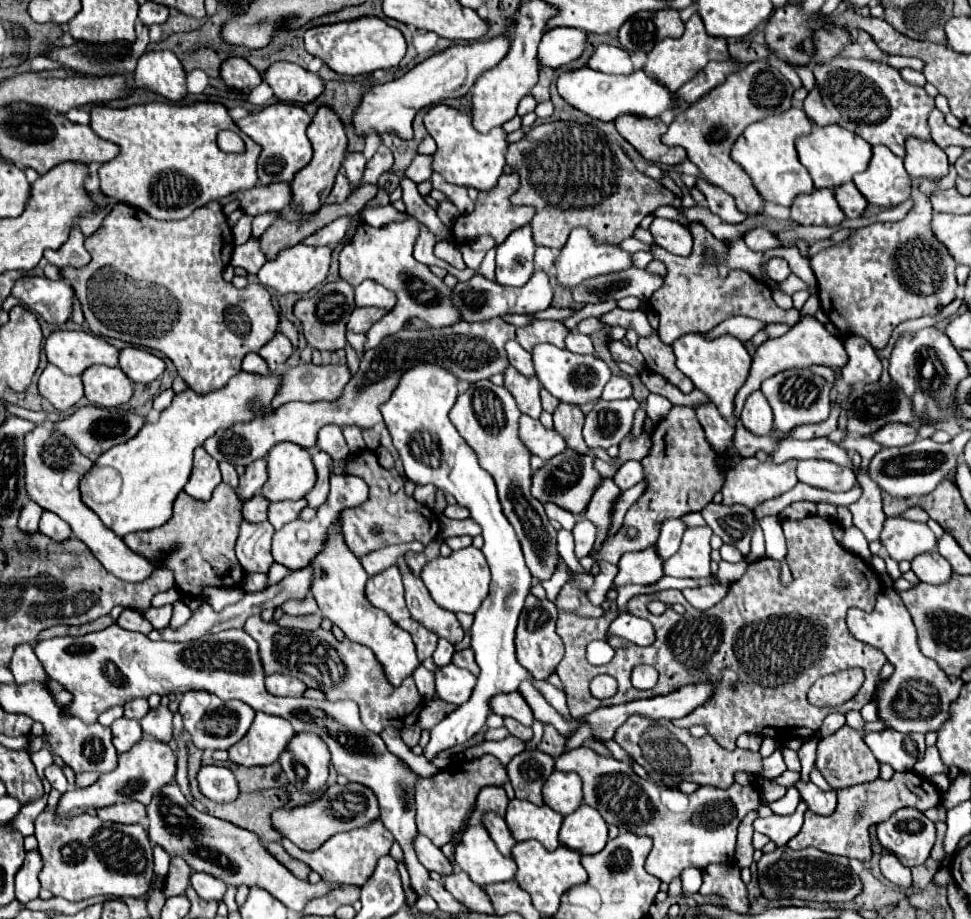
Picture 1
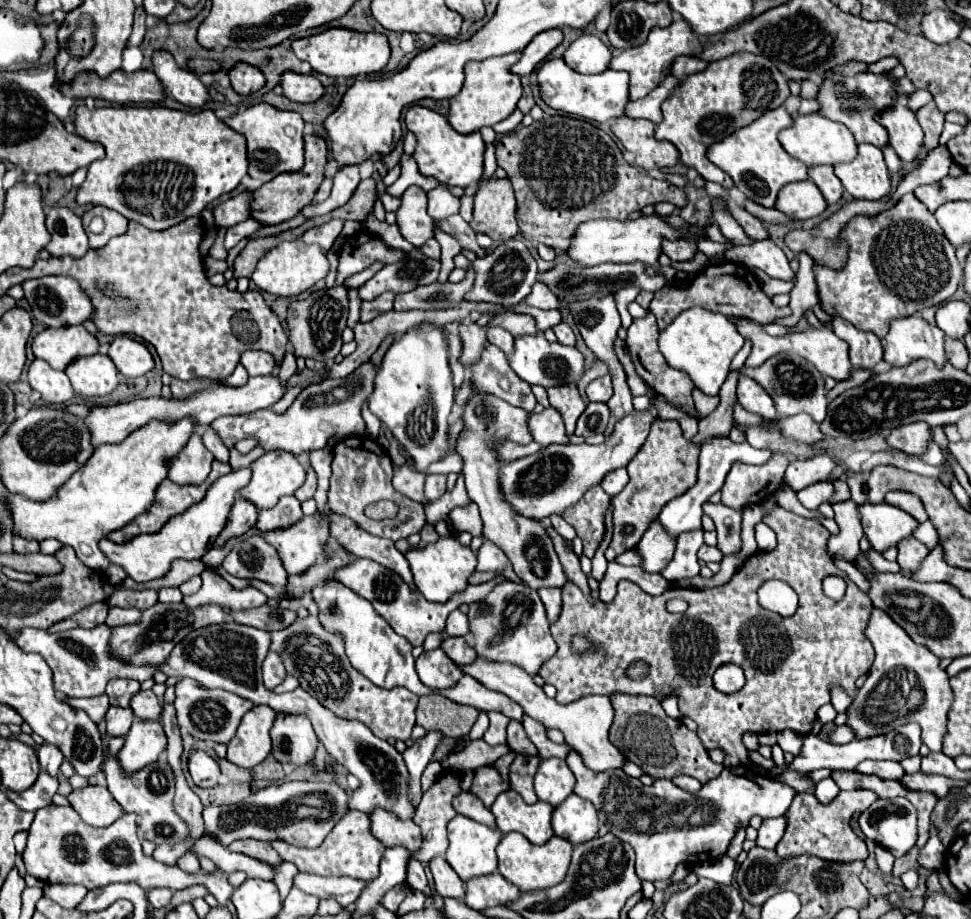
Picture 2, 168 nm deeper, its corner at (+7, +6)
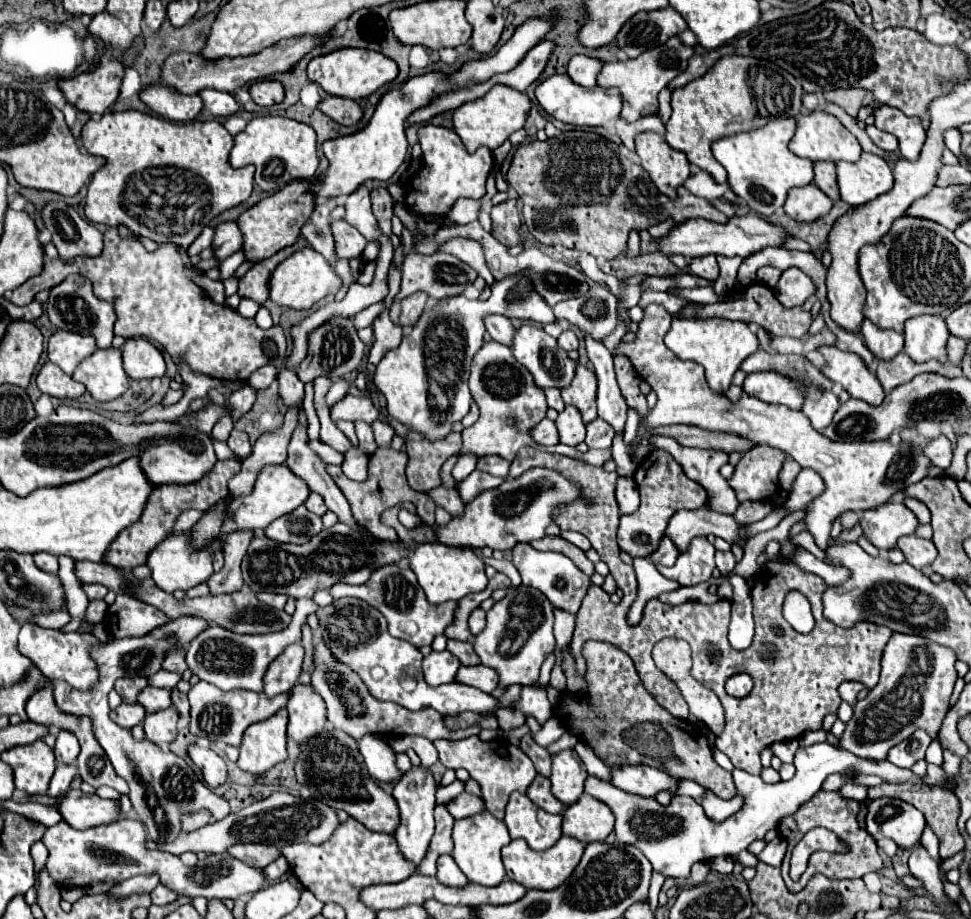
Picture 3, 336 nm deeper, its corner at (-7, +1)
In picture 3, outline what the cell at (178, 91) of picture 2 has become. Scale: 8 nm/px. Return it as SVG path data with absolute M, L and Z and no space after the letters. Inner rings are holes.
M206 89L206 91L200 91L198 95L204 101L204 109L210 111L212 115L216 115L216 117L238 113L238 105L236 105L236 101L234 101L234 97L230 93Z

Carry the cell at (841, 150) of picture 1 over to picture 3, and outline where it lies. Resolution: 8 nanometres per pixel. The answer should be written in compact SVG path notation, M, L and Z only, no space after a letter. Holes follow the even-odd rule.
M816 109L810 115L798 117L796 123L798 123L798 127L796 127L796 133L790 141L790 151L794 155L806 157L810 161L832 161L832 163L838 163L838 161L856 163L860 159L862 149L860 149L858 139L834 115L828 115L820 109Z

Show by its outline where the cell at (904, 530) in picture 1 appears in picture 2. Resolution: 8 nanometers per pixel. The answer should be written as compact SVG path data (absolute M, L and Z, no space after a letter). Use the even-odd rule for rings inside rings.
M864 502L858 506L858 512L864 534L876 552L884 552L886 548L896 546L900 540L912 536L914 528L918 526L910 514L888 502Z

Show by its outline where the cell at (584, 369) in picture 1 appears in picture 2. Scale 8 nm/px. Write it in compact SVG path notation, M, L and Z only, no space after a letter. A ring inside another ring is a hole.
M542 334L514 338L514 352L512 356L508 356L508 362L524 382L528 382L530 386L540 384L544 388L576 382L584 372L584 358L576 348L568 348L558 342L548 342Z

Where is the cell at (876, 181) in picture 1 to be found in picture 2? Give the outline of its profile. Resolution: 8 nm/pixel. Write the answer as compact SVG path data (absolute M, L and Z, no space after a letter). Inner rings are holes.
M858 144L858 154L848 164L836 164L834 174L854 198L878 200L890 192L890 176L882 150L872 144Z

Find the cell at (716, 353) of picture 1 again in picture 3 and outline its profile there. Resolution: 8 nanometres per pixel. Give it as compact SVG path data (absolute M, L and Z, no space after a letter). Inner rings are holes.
M672 319L672 327L664 339L666 347L682 361L700 363L706 369L706 379L716 395L724 395L732 383L734 373L740 369L742 361L758 351L758 337L742 321L730 319Z

